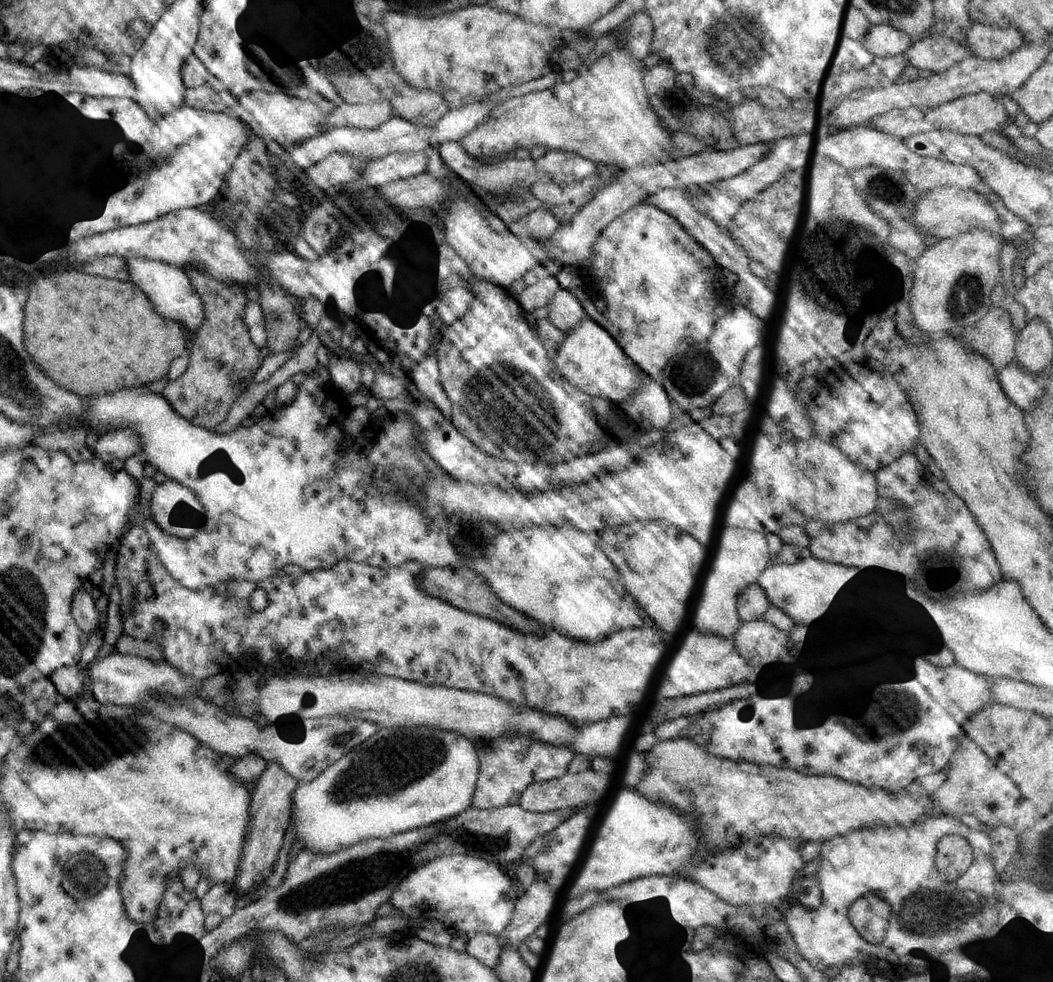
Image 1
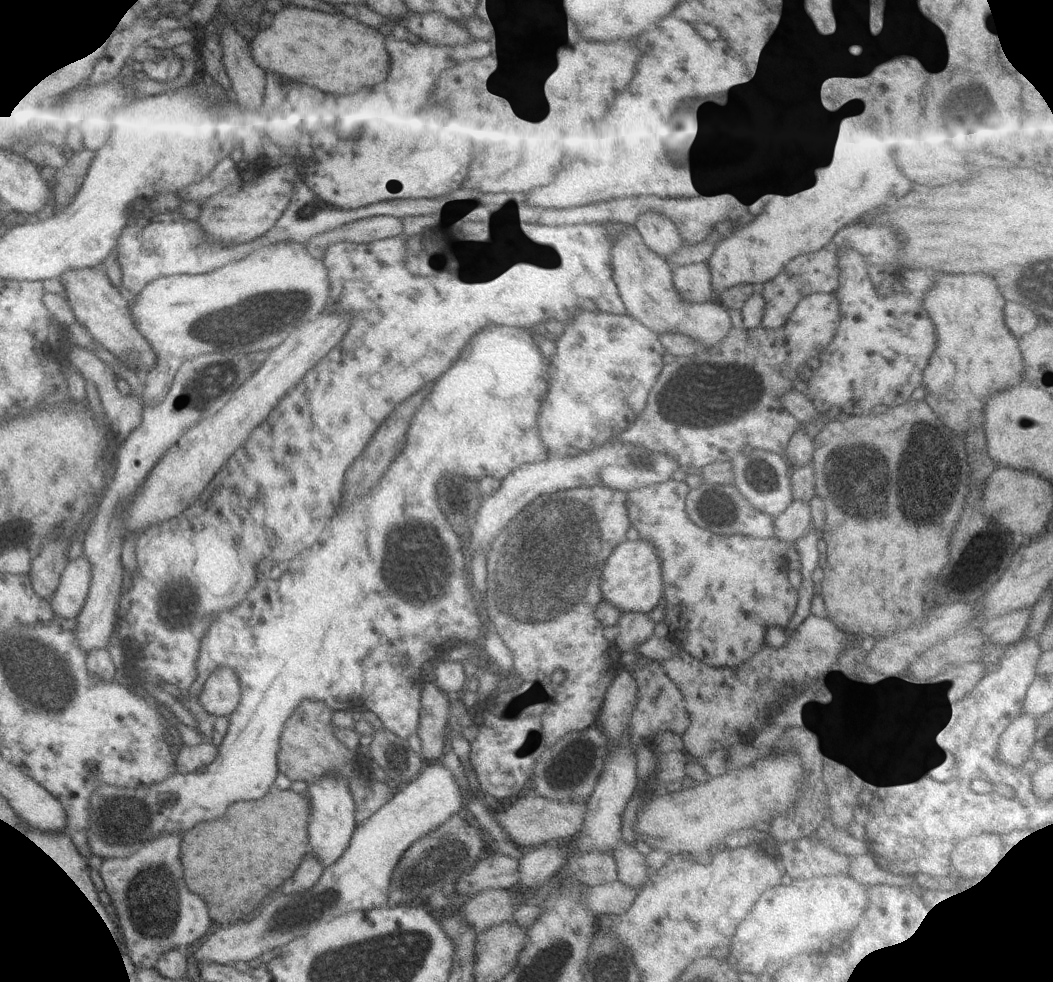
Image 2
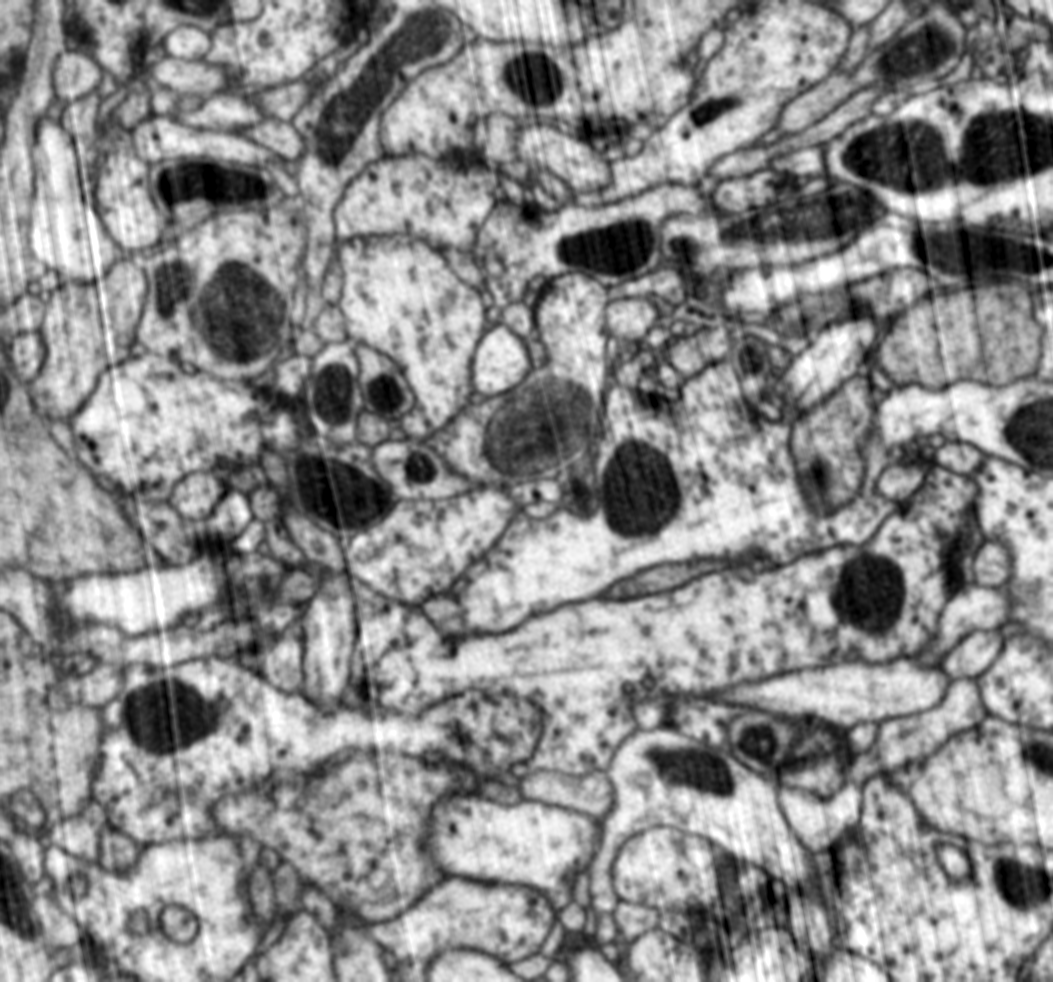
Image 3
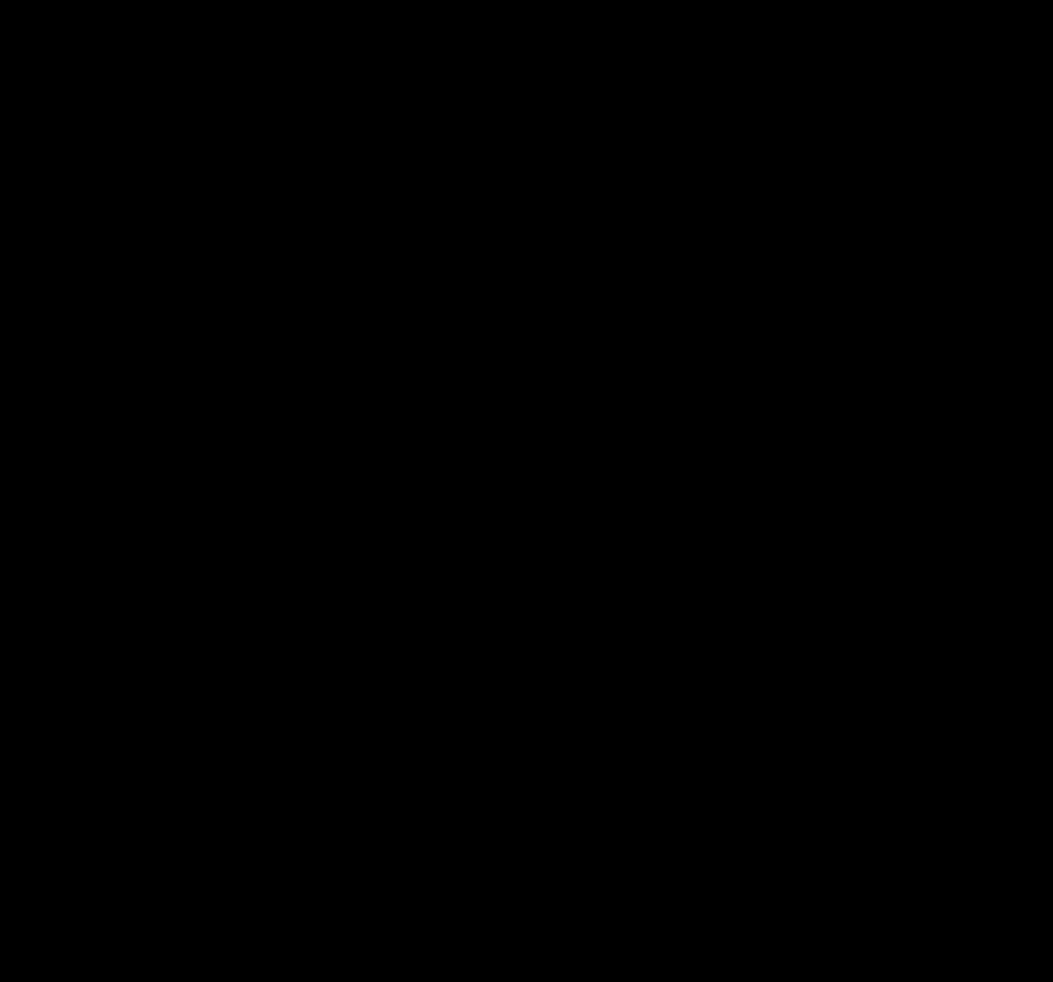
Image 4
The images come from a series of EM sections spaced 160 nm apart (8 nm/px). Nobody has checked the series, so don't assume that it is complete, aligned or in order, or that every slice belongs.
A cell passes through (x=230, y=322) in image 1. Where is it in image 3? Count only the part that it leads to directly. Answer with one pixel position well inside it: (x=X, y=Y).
(x=826, y=441)

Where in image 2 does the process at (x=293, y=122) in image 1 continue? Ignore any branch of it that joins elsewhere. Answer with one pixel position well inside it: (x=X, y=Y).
(x=496, y=949)

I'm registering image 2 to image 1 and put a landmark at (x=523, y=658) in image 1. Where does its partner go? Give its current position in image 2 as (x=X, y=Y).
(x=421, y=336)

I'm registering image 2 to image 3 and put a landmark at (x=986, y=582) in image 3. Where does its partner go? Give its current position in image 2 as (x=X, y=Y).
(x=90, y=668)

